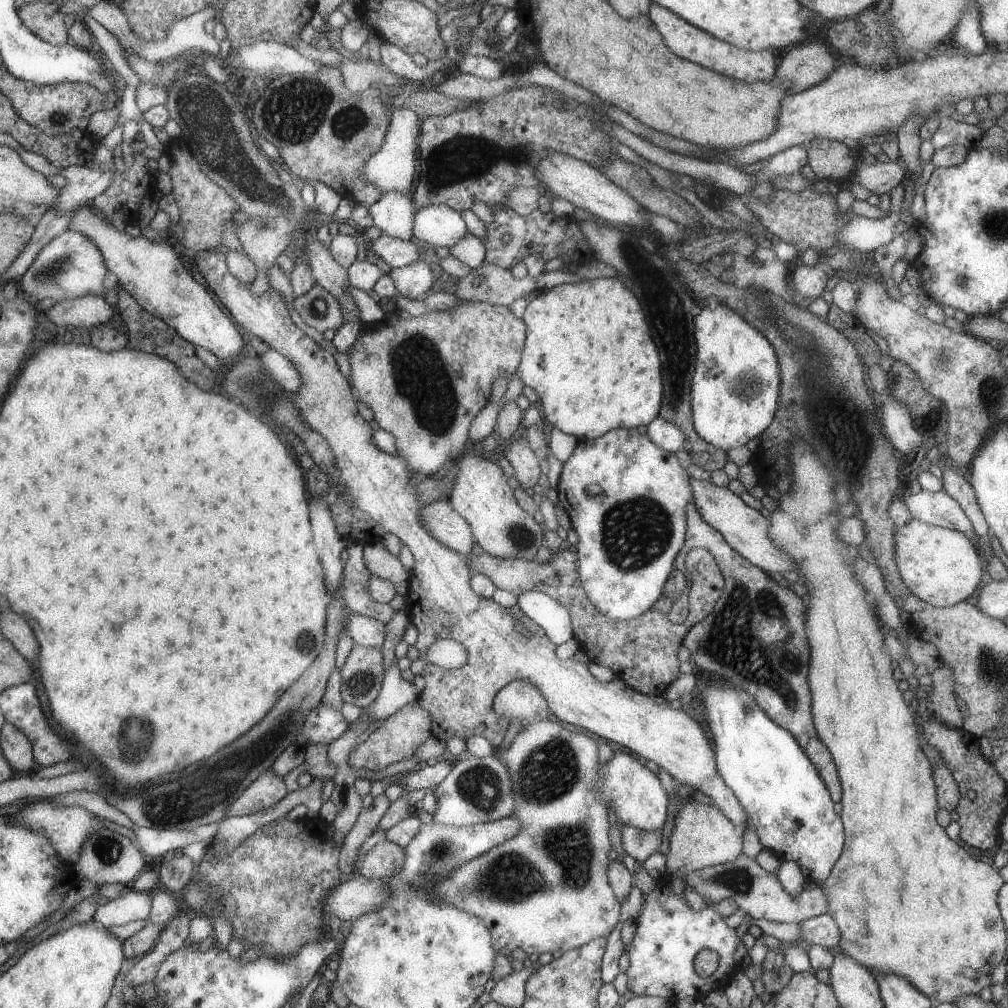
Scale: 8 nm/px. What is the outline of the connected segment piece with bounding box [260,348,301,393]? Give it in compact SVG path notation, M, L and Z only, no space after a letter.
M272 349L260 355L265 369L269 372L268 378L274 379L284 391L297 393L301 387L299 372L285 356Z

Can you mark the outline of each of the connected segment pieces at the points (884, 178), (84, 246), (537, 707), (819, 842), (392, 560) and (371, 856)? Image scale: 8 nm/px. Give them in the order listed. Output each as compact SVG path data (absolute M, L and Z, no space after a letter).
M857 162L856 170L852 172L848 183L861 184L873 194L880 196L884 192L896 190L897 186L907 181L906 172L900 163L865 164Z
M70 229L57 236L39 254L32 268L23 275L22 290L37 305L42 300L53 298L65 301L82 297L106 297L109 294L107 282L112 271L105 254L94 239L80 231Z
M524 679L509 682L503 686L493 700L493 709L496 714L508 718L510 721L519 720L519 722L525 723L523 729L526 728L527 722L545 721L550 715L549 704L539 688Z
M716 680L714 684L708 684L708 686L704 688L704 706L706 706L705 717L712 731L712 736L714 736L713 747L717 755L717 769L720 771L721 777L725 779L726 784L737 794L741 805L745 808L746 814L748 815L748 822L755 828L763 848L770 849L774 855L781 860L796 861L808 882L811 881L822 884L822 882L830 876L830 873L833 872L837 861L840 860L841 854L844 852L845 827L841 821L841 815L834 811L835 802L817 766L814 766L812 759L805 753L805 749L800 745L797 739L794 738L794 735L790 734L790 731L786 730L785 727L778 726L777 723L765 713L765 710L758 704L753 694L741 688L734 688L734 686L730 686L730 683L724 682L724 680Z
M382 540L365 544L363 557L372 575L391 580L395 584L397 593L406 598L411 574L406 571L397 556L386 550Z
M388 840L378 842L366 853L357 874L369 879L386 879L401 872L406 862L406 850Z

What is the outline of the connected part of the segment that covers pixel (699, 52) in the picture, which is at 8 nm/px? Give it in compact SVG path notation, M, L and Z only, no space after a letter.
M652 3L649 6L648 17L656 24L660 34L664 36L665 42L670 42L670 48L674 50L674 54L678 54L678 56L682 56L686 60L698 62L698 64L714 70L714 72L728 75L747 83L758 81L772 82L776 78L778 56L773 49L749 51L738 48L724 42L722 39L716 38L714 35L708 34L706 31L700 30L692 23L686 22L680 15L674 14L674 11L656 3Z

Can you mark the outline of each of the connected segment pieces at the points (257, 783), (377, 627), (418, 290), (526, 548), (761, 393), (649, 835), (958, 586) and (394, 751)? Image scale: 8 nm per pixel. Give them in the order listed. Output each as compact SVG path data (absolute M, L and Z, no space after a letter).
M272 771L262 773L225 811L222 819L251 815L276 804L289 791L282 777Z
M349 612L346 629L356 644L382 650L384 626L373 618Z
M421 259L392 269L389 275L400 296L415 300L421 300L434 282L432 270Z
M464 452L457 460L459 469L448 500L453 509L467 520L475 542L490 556L530 560L544 544L542 528L521 507L508 484L508 477L504 476L500 466L494 464L494 460L492 455L481 457Z
M703 304L700 314L695 316L695 340L697 342L697 364L691 384L692 422L695 431L715 447L729 451L737 449L750 442L755 436L760 436L772 424L774 412L778 408L778 396L781 390L781 367L773 343L769 341L742 315L724 304L719 304L714 310Z
M628 825L619 826L621 831L621 844L627 854L639 863L656 853L662 844L663 827L658 830L640 830Z
M911 518L895 530L895 559L906 586L924 602L949 607L967 602L983 582L983 564L962 531L954 532L922 519Z
M417 701L405 704L391 714L380 728L372 732L364 743L353 749L349 754L349 765L355 771L361 768L379 771L393 762L410 758L415 754L417 748L432 736L432 722L433 719L428 711L424 710Z

